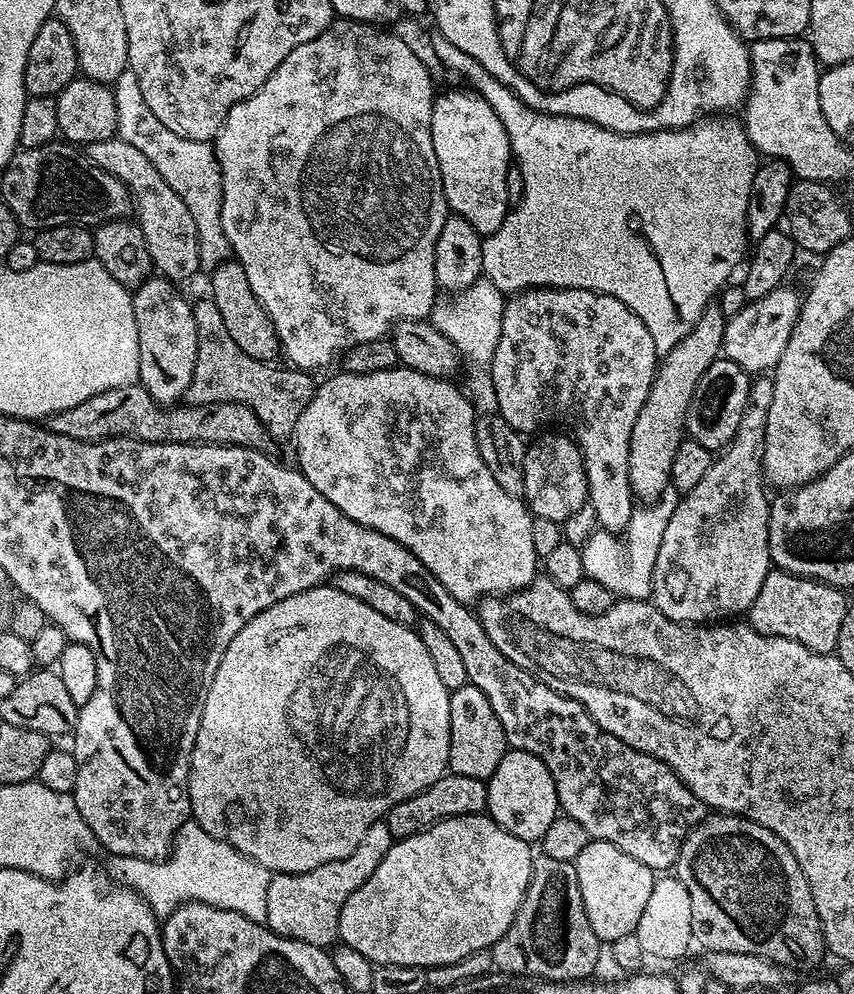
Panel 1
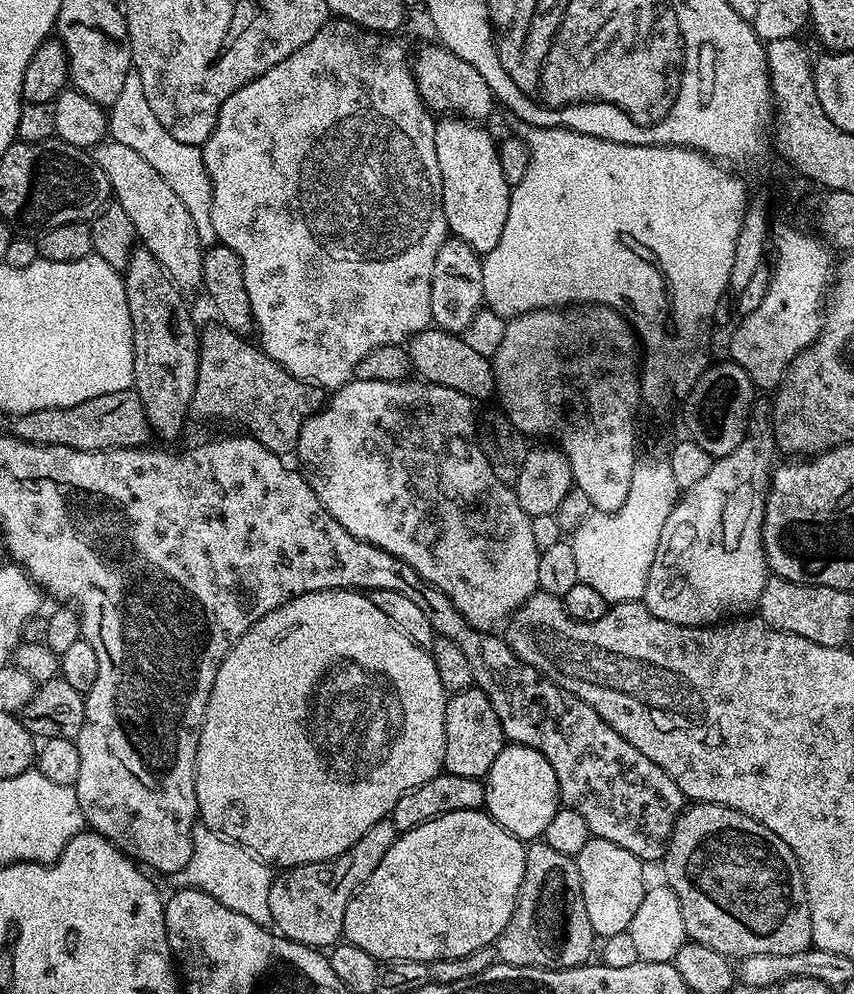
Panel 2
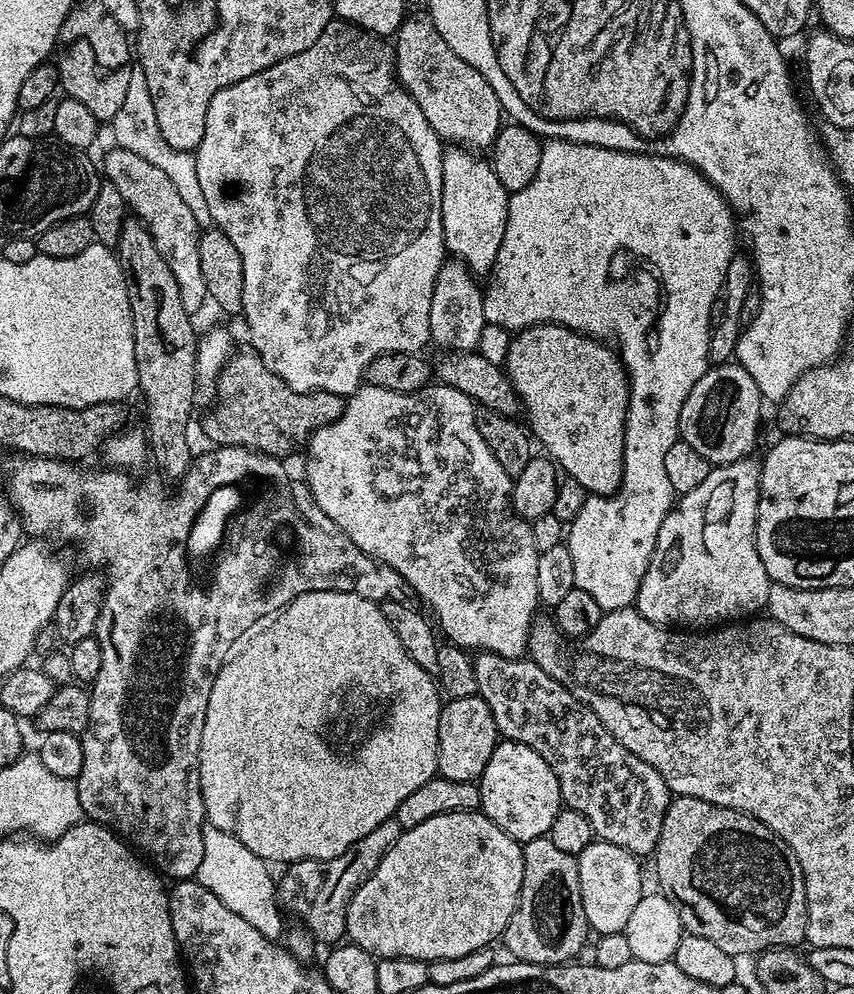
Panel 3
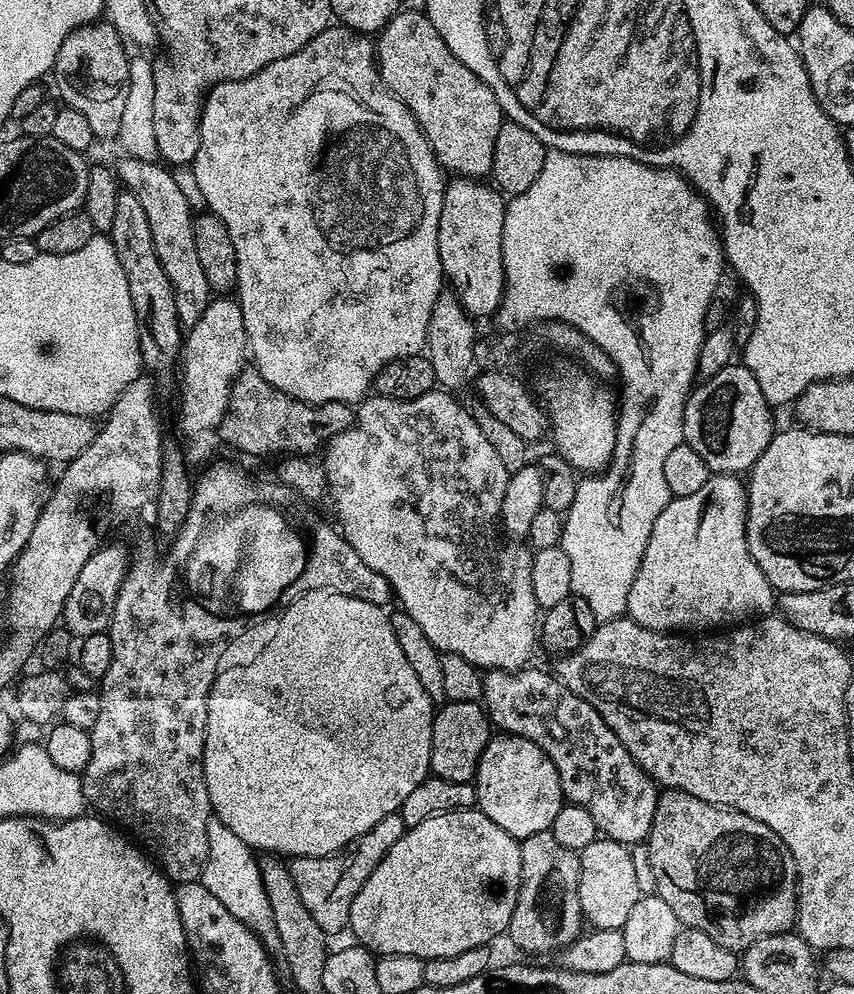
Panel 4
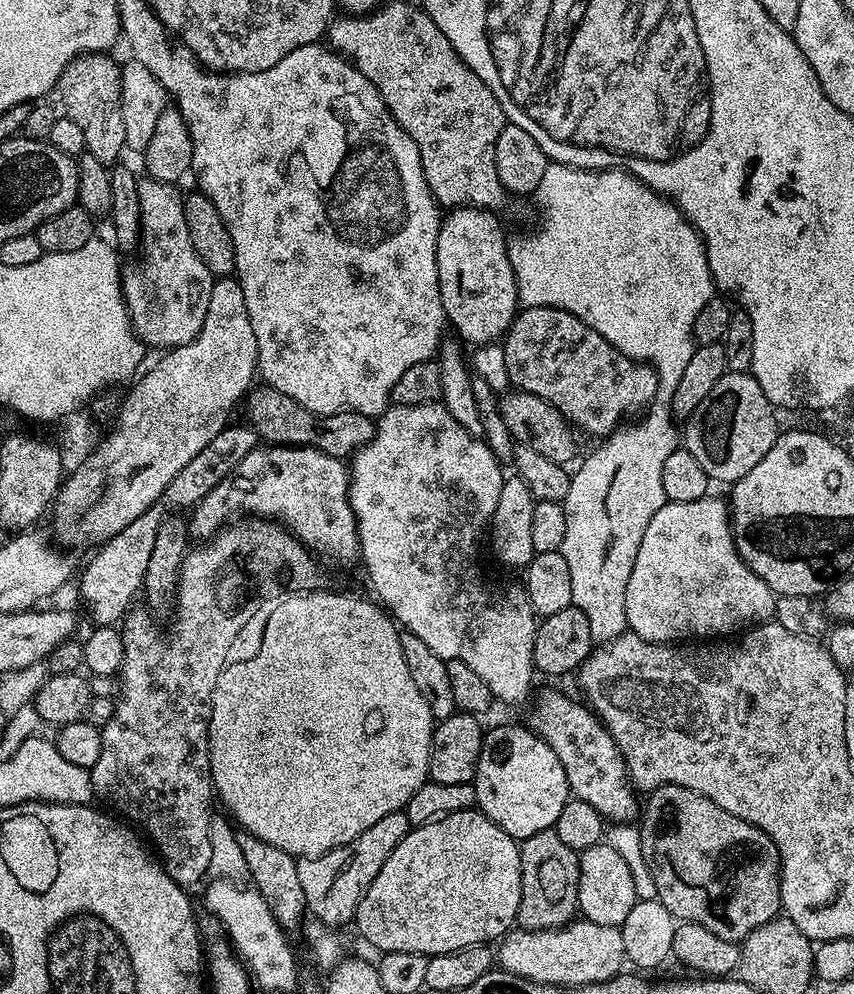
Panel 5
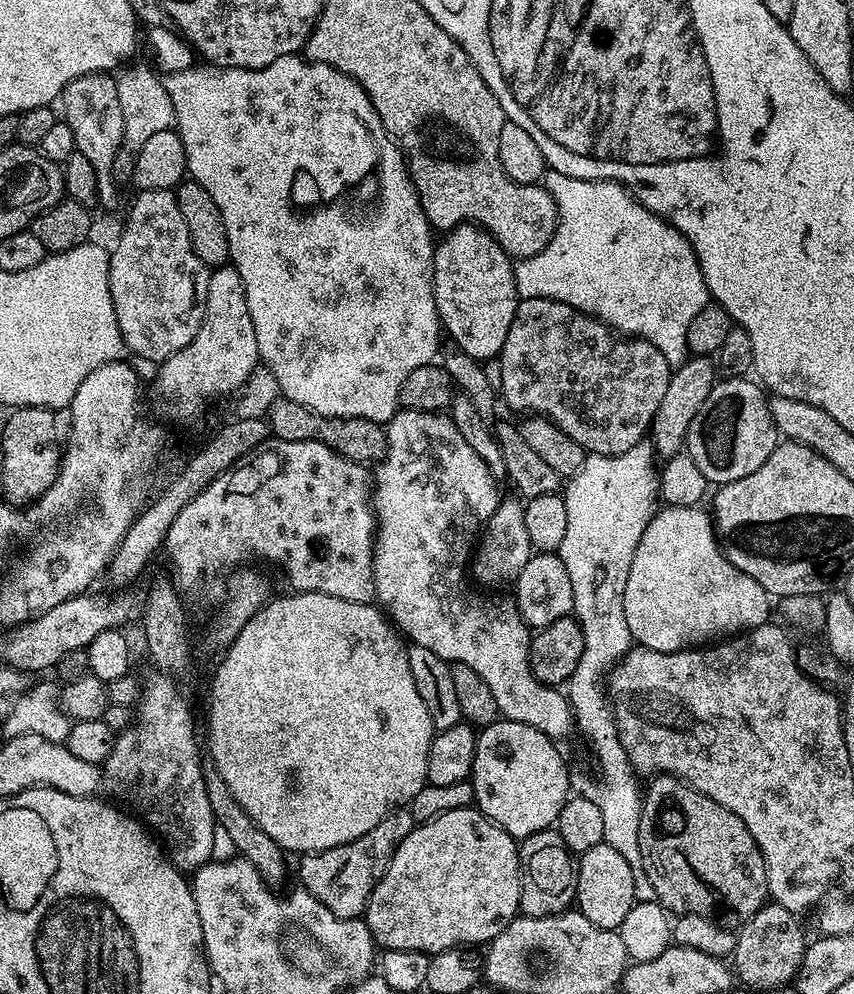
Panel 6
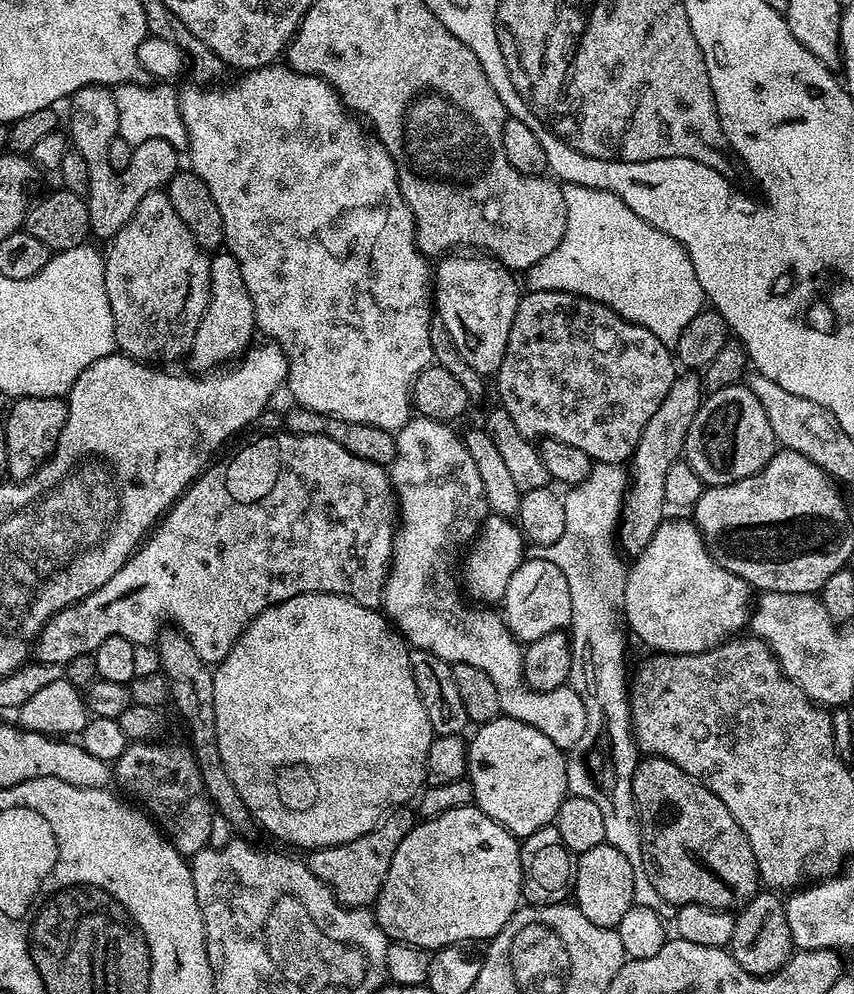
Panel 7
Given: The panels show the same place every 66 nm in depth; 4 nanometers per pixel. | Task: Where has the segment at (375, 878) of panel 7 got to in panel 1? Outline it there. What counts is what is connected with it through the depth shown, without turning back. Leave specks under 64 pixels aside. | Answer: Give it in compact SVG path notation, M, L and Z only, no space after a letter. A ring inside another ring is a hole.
M384 820L374 822L362 842L346 858L338 862L326 862L326 866L314 866L305 872L278 872L273 875L270 890L266 890L266 927L274 934L288 936L291 940L306 942L310 946L327 949L337 943L340 934L340 915L346 898L378 870L378 862L386 858L393 846L390 826Z

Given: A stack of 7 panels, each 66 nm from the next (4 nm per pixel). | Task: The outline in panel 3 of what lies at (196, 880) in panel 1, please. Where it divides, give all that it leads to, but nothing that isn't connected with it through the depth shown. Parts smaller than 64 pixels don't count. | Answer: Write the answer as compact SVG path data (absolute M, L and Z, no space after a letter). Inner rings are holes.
M208 826L204 830L204 849L202 850L202 866L198 866L195 880L210 894L222 898L222 903L230 906L234 914L246 918L258 934L262 934L267 940L279 941L285 935L286 925L285 917L282 915L282 909L276 899L277 881L272 880L269 865L254 850L246 850L234 834L226 834L226 830Z

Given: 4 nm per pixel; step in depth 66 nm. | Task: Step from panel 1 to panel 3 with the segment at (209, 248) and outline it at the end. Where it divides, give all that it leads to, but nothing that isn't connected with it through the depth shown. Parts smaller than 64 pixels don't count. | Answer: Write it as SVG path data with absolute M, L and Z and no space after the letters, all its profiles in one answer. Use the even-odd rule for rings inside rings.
M139 66L132 69L130 87L126 90L126 99L122 101L122 107L119 108L118 114L114 114L110 128L112 128L113 138L116 139L113 140L115 147L134 150L134 154L146 158L146 162L154 162L154 166L158 166L158 170L163 170L166 178L170 178L170 182L178 190L178 195L185 200L190 214L194 214L196 221L202 226L212 224L210 209L206 207L206 198L202 195L202 185L198 183L196 157L191 152L174 150L174 146L170 146L170 142L166 142L166 138L162 138L162 130L158 130L158 122L154 118L154 102L150 102L150 90L146 86Z

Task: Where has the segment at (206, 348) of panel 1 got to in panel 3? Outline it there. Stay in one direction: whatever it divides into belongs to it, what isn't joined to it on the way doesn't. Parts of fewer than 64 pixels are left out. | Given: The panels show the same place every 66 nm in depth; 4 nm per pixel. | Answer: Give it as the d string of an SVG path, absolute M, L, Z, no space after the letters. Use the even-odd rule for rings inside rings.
M240 350L233 351L232 355L229 356L224 368L220 372L220 376L216 380L216 394L214 397L214 406L207 409L208 412L204 416L204 436L209 440L209 445L219 446L225 448L226 446L242 446L243 448L249 448L255 452L261 452L271 457L288 458L291 452L296 452L307 445L309 438L318 431L322 426L326 426L330 422L334 422L342 414L344 409L345 397L339 396L338 394L330 394L329 392L295 392L290 386L286 386L286 382L282 382L282 378L278 378L278 374L274 374L270 370L266 370L266 366L262 362L262 358L258 358L258 354L251 350Z

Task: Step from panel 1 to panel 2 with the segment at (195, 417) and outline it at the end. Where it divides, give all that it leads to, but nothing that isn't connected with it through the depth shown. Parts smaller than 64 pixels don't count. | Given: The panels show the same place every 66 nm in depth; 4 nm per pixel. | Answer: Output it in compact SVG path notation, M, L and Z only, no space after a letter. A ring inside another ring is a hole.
M132 388L114 390L114 394L98 394L98 398L90 398L86 402L78 402L78 406L65 408L51 408L50 410L34 410L11 421L11 435L20 440L35 444L49 444L50 446L70 446L76 452L105 452L108 448L134 448L149 443L154 433L146 418L146 410Z

